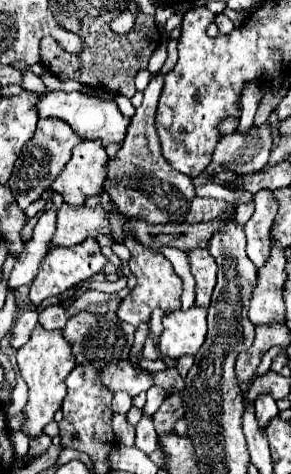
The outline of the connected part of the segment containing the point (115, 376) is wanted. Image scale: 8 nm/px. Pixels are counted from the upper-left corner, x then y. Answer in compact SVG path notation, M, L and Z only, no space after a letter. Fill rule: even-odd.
M129 361L107 365L107 369L101 371L101 377L111 391L127 391L133 397L153 387L153 375L143 369L135 369Z

